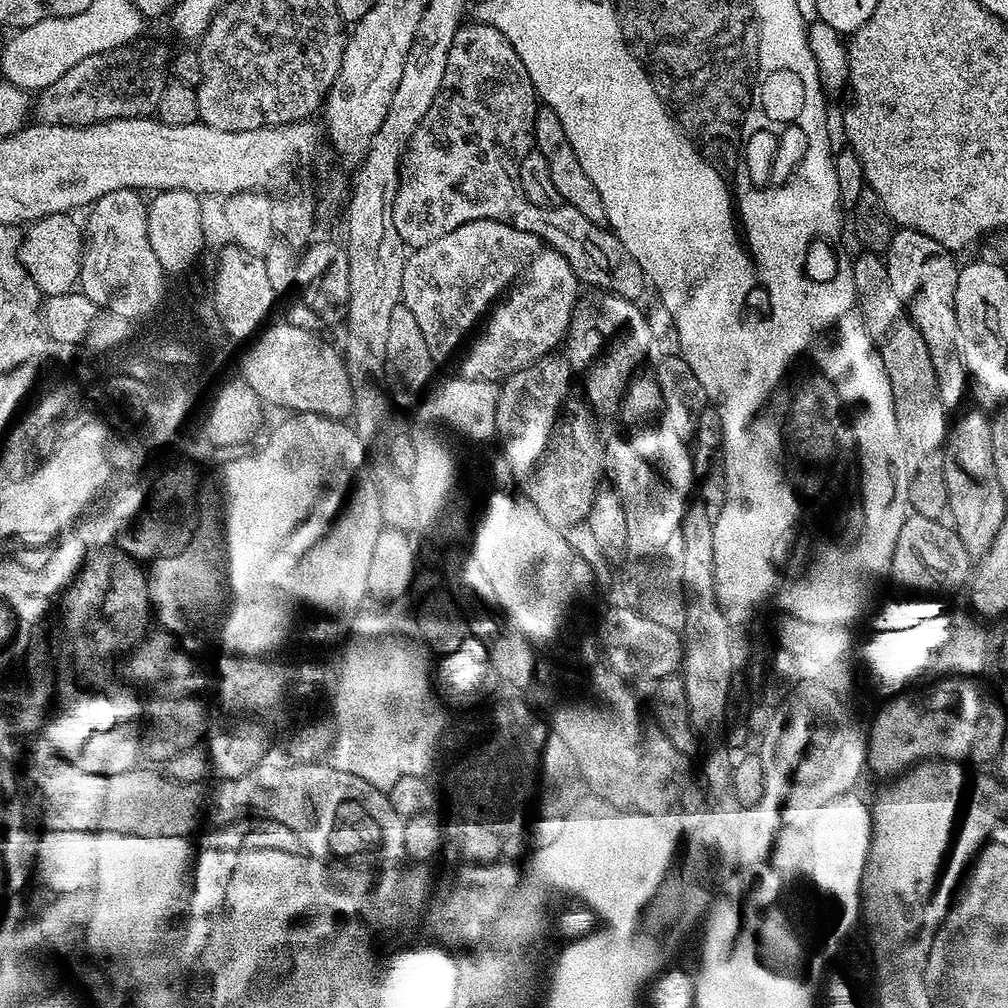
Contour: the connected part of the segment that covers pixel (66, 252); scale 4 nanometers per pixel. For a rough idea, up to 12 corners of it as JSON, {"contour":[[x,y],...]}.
{"contour":[[75,215],[33,220],[20,261],[45,297],[73,291],[85,233]]}

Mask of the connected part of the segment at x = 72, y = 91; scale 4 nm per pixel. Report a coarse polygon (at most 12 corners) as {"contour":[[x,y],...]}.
{"contour":[[170,52],[91,54],[38,92],[45,124],[151,117]]}

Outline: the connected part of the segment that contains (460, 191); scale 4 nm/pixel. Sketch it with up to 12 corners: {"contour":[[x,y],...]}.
{"contour":[[461,23],[400,157],[415,250],[497,220],[562,253],[581,285],[639,301],[607,227],[520,181],[538,97],[503,34]]}

